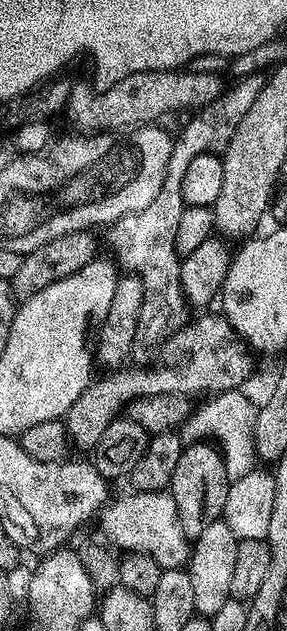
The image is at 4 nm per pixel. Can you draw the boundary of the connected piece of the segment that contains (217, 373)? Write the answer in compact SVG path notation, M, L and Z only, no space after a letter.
M222 315L216 317L199 317L196 321L188 320L183 328L176 329L157 350L157 363L163 366L163 373L147 373L147 377L143 377L143 381L139 381L139 385L143 385L143 389L155 389L153 395L161 395L162 393L186 393L194 395L194 393L208 393L216 395L227 390L238 390L251 373L251 356L252 350L249 348L247 341L243 339L235 328L227 322L227 318Z

